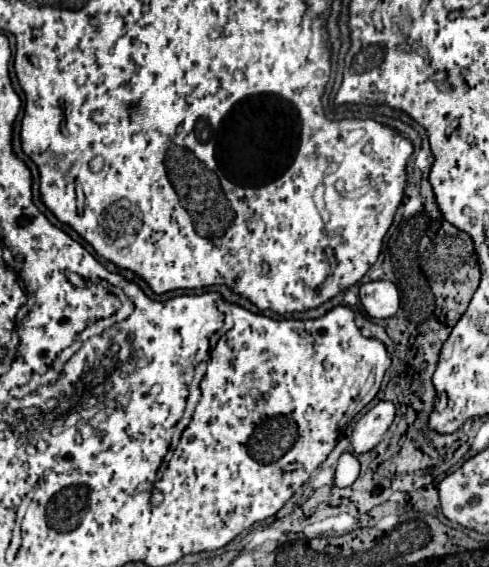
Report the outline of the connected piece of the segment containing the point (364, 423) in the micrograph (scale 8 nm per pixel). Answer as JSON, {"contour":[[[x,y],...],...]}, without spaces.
{"contour":[[[378,402],[372,410],[368,410],[354,426],[352,432],[352,448],[356,454],[364,454],[378,446],[382,434],[390,428],[394,420],[394,404]]]}

